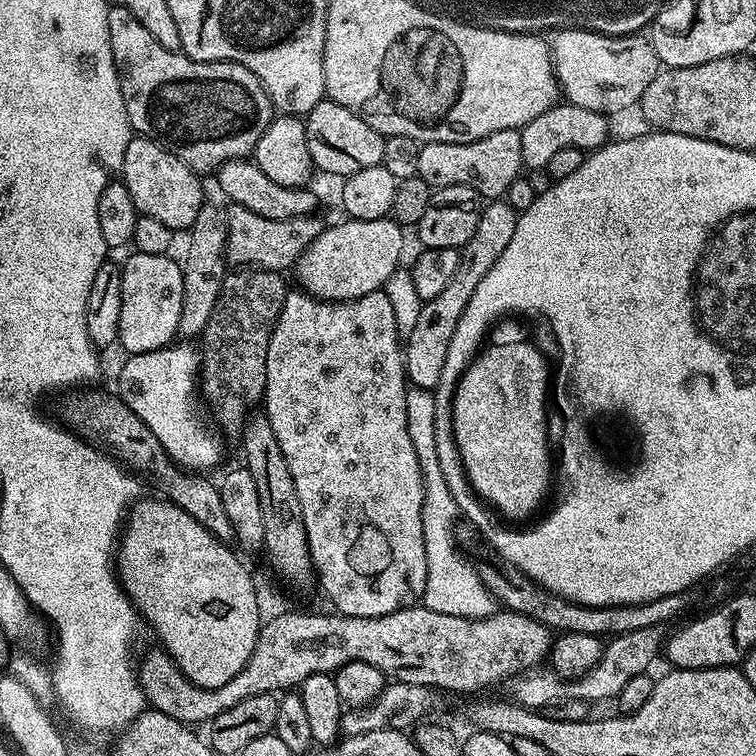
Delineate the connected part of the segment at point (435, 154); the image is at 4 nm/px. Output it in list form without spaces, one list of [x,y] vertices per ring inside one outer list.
[[[517,129],[498,130],[498,134],[490,134],[473,144],[459,144],[458,142],[430,142],[420,144],[416,175],[420,176],[433,188],[446,186],[470,186],[484,198],[500,198],[507,193],[509,186],[522,176],[524,159],[522,158],[522,138]]]

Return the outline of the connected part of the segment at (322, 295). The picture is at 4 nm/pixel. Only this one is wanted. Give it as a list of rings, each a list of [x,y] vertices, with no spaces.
[[[383,216],[373,220],[345,219],[345,224],[331,224],[314,238],[314,242],[300,256],[294,265],[294,273],[300,279],[299,287],[309,296],[315,296],[317,300],[330,300],[339,302],[342,300],[357,300],[371,292],[383,289],[384,283],[394,274],[394,270],[401,267],[404,256],[404,232],[405,229],[397,224],[395,219]]]

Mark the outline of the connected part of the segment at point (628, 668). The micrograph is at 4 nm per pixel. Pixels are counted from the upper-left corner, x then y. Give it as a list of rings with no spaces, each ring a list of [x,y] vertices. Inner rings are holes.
[[[663,627],[630,630],[621,636],[611,637],[605,643],[602,658],[598,662],[598,666],[594,666],[594,670],[590,670],[590,674],[577,680],[566,681],[558,673],[553,672],[551,667],[527,668],[520,675],[512,677],[507,685],[507,688],[509,687],[507,695],[515,703],[529,710],[548,710],[551,709],[548,708],[551,704],[556,704],[559,700],[564,699],[615,701],[620,695],[622,686],[626,686],[626,682],[630,682],[630,678],[651,669],[650,666],[655,662],[656,656],[658,660],[661,655],[665,639],[666,632]]]

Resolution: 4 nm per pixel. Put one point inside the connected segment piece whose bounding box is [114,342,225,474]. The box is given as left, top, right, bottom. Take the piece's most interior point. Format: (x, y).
(160, 387)

